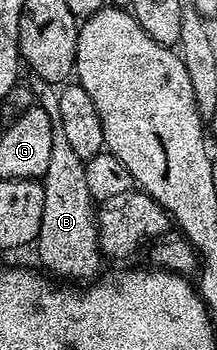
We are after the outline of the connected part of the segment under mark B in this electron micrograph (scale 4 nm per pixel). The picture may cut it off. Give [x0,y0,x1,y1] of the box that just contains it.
[35,123,103,280]

